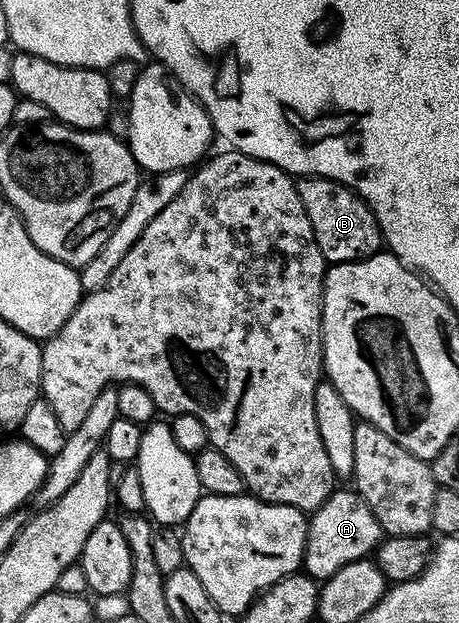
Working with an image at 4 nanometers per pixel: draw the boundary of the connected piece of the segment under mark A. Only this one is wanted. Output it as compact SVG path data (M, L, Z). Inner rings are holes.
M334 488L332 495L319 508L312 510L307 524L309 530L305 540L303 569L318 583L331 579L331 575L335 575L335 571L340 571L341 568L347 567L347 563L366 560L383 540L379 519L375 519L375 515L371 515L371 507L367 507L365 500L352 488Z

